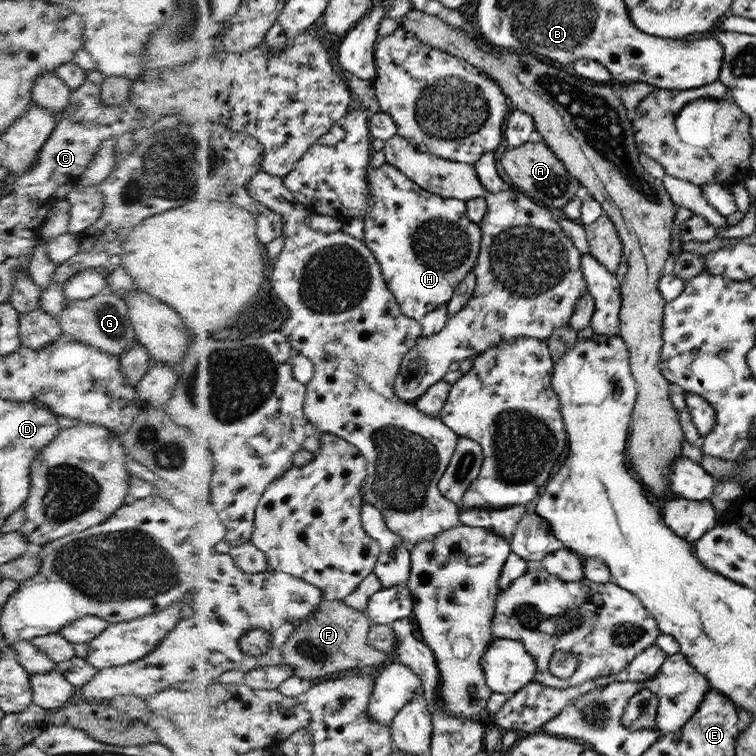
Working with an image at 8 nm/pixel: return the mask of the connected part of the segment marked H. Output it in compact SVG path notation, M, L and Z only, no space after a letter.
M389 162L382 165L380 168L375 168L369 172L371 180L371 213L367 216L365 224L366 242L371 249L376 253L378 260L381 261L383 272L385 273L386 282L389 284L389 289L398 297L399 303L403 311L410 317L416 320L424 320L426 316L438 310L441 306L453 297L454 289L460 284L460 281L477 266L477 260L480 258L481 250L481 225L475 221L471 221L468 217L468 205L465 200L458 200L452 197L443 197L438 193L430 192L422 188L421 184L412 180L401 168L390 164Z

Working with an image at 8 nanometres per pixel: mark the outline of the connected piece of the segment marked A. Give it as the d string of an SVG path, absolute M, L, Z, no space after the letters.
M526 142L516 148L508 148L500 158L500 164L517 190L527 192L543 207L563 208L576 196L581 183L561 159L543 142Z

